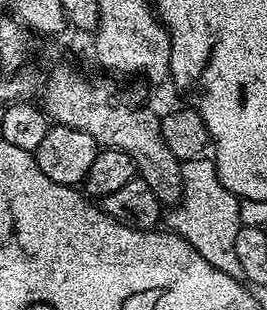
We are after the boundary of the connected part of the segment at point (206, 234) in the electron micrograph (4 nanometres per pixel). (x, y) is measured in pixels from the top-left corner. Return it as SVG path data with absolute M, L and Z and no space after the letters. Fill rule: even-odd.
M212 159L187 160L181 166L181 199L172 209L168 227L191 245L215 270L223 270L235 277L241 276L235 258L235 234L243 227L242 201L223 186L217 177L217 166Z

